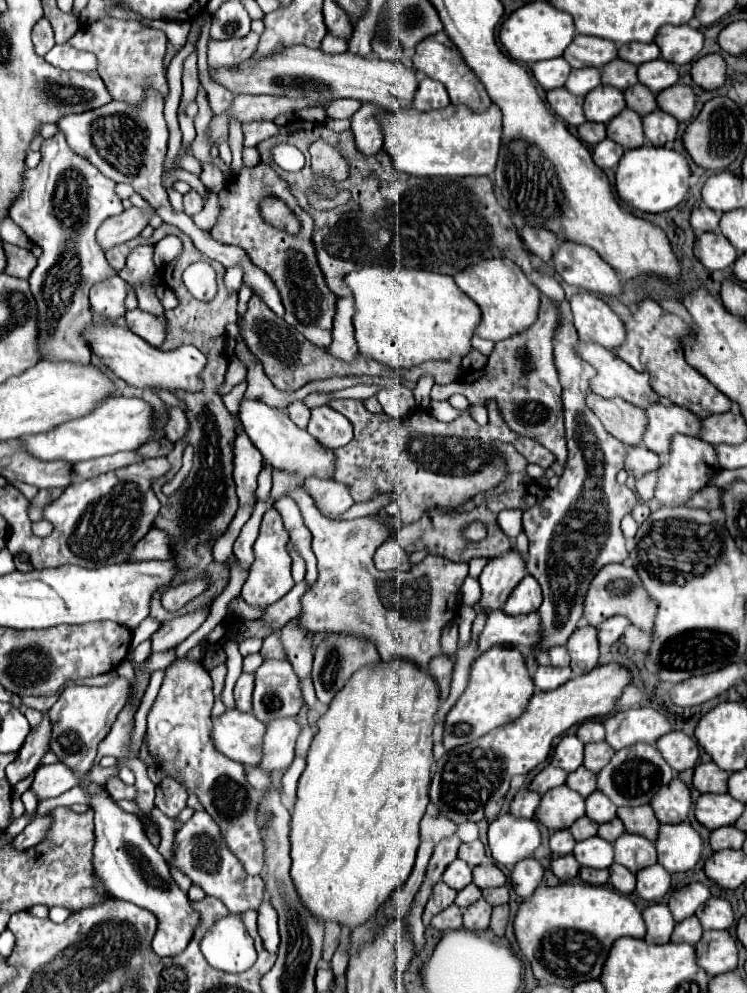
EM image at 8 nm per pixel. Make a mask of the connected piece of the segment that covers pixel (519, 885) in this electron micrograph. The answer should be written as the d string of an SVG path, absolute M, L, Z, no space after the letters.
M535 859L519 861L511 871L511 885L513 885L515 893L523 899L533 895L533 891L539 887L541 879L543 879L543 867Z

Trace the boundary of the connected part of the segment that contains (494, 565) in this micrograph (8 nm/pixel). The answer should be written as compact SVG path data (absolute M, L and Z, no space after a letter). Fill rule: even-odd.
M507 551L503 557L491 559L481 577L481 599L479 609L485 609L487 613L493 609L501 609L515 589L515 585L525 577L525 559L515 551Z

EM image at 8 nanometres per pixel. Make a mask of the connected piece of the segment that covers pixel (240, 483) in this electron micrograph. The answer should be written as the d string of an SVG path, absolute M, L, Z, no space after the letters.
M245 433L237 435L237 439L235 439L235 459L233 461L235 461L233 477L235 477L235 485L237 485L239 507L253 505L255 489L257 489L257 475L263 467L263 457Z

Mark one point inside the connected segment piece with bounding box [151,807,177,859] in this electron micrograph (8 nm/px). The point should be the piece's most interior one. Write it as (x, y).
(166, 826)

